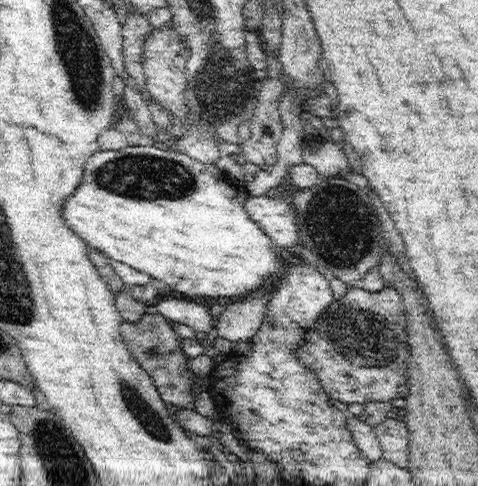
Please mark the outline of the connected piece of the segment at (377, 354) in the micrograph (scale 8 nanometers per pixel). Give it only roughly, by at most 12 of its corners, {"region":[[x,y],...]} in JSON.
{"region":[[348,287],[298,359],[336,404],[408,396],[394,287]]}

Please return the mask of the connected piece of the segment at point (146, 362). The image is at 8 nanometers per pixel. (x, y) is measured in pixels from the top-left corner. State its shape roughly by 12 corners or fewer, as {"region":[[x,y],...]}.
{"region":[[160,313],[122,321],[129,351],[166,405],[194,409],[189,358]]}

